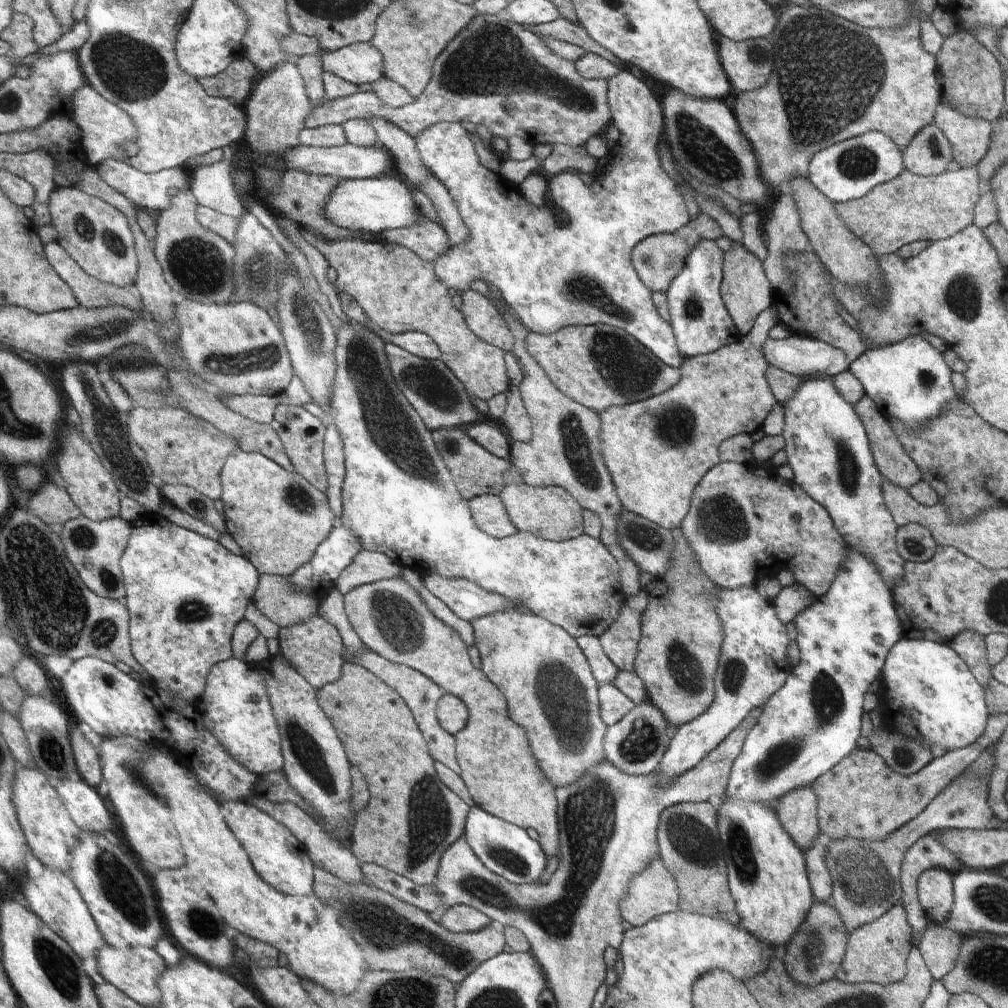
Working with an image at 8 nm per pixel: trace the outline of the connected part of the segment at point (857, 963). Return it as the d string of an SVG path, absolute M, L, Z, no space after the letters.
M902 906L890 907L873 923L853 930L848 937L846 952L835 978L843 983L876 983L882 986L901 981L907 973L907 960L912 950L912 927Z

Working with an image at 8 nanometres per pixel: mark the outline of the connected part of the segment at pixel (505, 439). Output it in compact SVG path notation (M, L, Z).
M485 417L465 427L467 435L490 454L510 462L511 438L502 432L498 421Z

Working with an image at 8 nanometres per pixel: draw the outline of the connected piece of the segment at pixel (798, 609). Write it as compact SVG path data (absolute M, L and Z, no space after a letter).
M795 582L782 588L772 603L778 618L781 618L783 623L788 623L812 606L815 600L816 597L805 586Z

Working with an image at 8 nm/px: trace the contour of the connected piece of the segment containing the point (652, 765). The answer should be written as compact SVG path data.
M650 700L636 705L620 722L607 726L603 742L606 760L630 776L646 776L654 773L671 740L666 733L667 726L668 722L662 711Z

